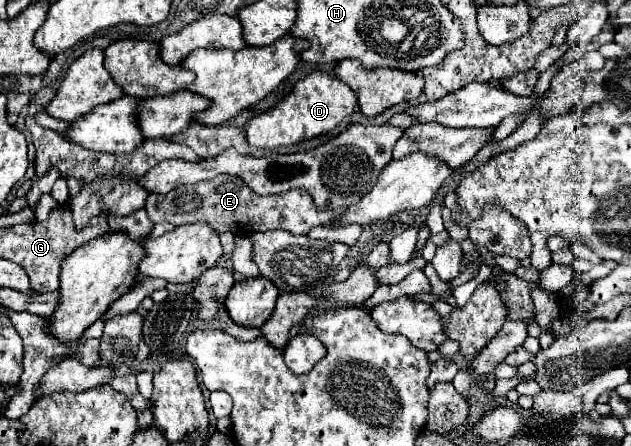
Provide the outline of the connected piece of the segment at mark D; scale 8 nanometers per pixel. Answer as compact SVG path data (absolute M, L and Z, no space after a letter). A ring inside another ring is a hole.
M314 71L302 77L292 89L292 93L286 99L282 99L276 107L254 117L246 127L246 139L250 145L260 149L276 149L300 141L310 141L318 135L330 133L344 117L356 111L356 105L356 93L346 83L324 71Z

